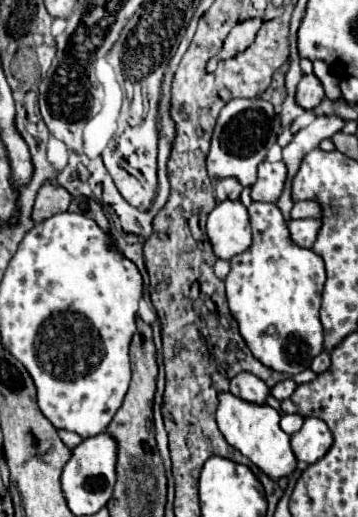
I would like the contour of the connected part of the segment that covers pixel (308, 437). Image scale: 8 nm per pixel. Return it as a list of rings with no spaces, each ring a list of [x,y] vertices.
[[[305,418],[299,432],[291,436],[291,448],[297,460],[313,464],[327,454],[333,444],[333,436],[327,424],[319,418]]]

